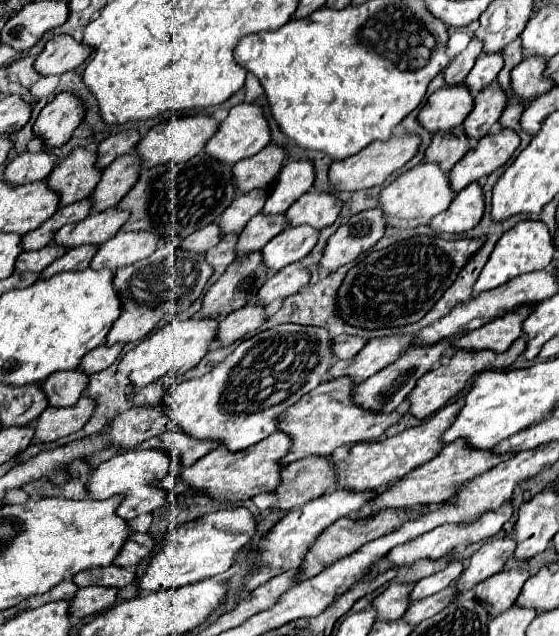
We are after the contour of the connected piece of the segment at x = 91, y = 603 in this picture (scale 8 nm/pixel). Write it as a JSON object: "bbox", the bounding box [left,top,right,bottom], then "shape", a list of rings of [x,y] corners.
{"bbox":[71,586,117,618],"shape":[[[87,586],[79,588],[75,600],[71,602],[71,616],[85,618],[85,616],[95,616],[115,604],[117,598],[117,588],[101,588],[101,586]]]}

